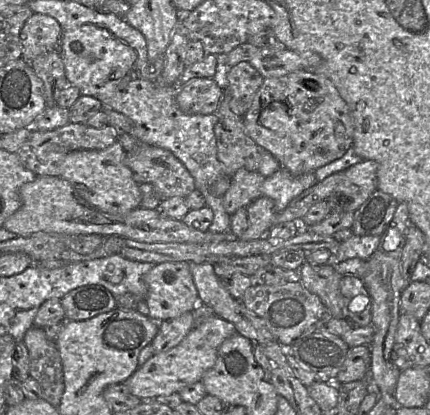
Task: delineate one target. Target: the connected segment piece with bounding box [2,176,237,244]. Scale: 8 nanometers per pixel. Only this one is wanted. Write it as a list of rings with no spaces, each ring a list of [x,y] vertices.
[[[37,176],[32,182],[20,188],[21,207],[9,216],[3,228],[18,237],[28,237],[37,232],[84,236],[98,234],[119,236],[145,243],[218,243],[233,241],[237,237],[232,232],[211,233],[201,232],[188,227],[181,220],[165,217],[155,210],[138,207],[126,214],[113,215],[103,212],[80,197],[74,187],[60,176]]]

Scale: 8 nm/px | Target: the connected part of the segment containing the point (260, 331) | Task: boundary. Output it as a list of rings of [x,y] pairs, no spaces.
[[[190,263],[190,271],[199,296],[199,304],[213,309],[214,314],[234,324],[238,334],[253,343],[263,344],[276,341],[264,320],[249,311],[235,299],[214,274],[212,264]]]

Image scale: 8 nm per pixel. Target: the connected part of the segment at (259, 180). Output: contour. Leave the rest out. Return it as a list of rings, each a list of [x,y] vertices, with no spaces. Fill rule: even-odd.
[[[237,170],[230,177],[230,187],[223,196],[225,211],[232,215],[261,197],[261,187],[265,179],[258,171]]]

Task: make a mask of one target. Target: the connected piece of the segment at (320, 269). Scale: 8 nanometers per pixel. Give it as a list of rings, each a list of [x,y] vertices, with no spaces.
[[[308,262],[299,268],[299,280],[311,293],[319,297],[328,315],[348,319],[348,308],[341,293],[342,275],[329,264],[312,265]]]

